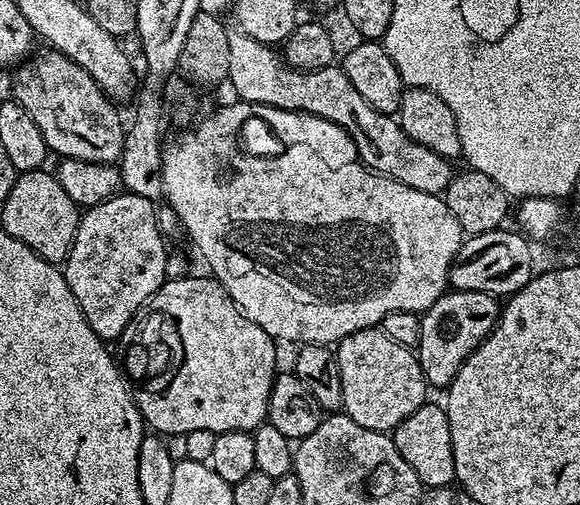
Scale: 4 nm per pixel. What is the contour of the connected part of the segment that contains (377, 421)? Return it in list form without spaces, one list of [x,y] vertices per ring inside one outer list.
[[[382,328],[345,336],[337,344],[335,359],[339,365],[342,409],[353,420],[357,420],[361,428],[394,431],[401,420],[405,420],[405,416],[413,416],[413,412],[417,412],[417,408],[428,401],[427,377],[423,375],[416,351],[389,340]]]

